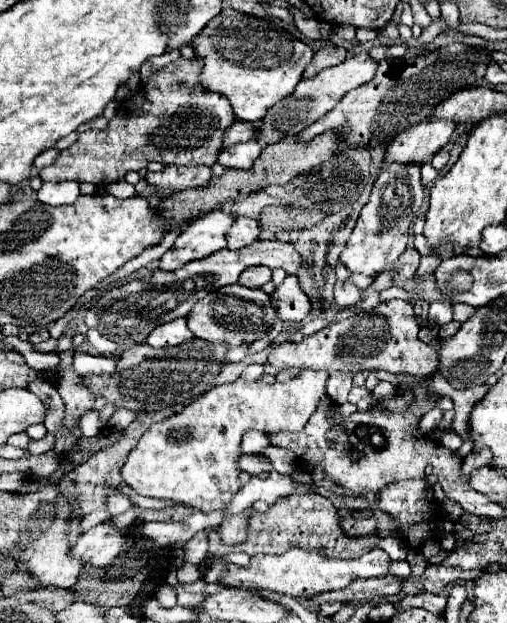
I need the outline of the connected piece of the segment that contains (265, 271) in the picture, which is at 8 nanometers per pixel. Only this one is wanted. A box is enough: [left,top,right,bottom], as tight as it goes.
[239,267,271,287]

